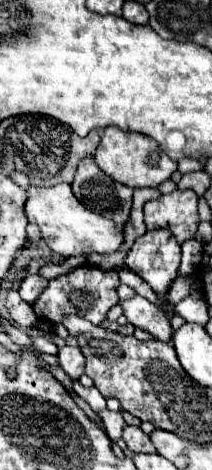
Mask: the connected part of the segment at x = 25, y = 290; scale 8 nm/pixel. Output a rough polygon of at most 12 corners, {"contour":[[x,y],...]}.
{"contour":[[31,274],[21,282],[19,294],[31,304],[45,290],[47,280]]}

